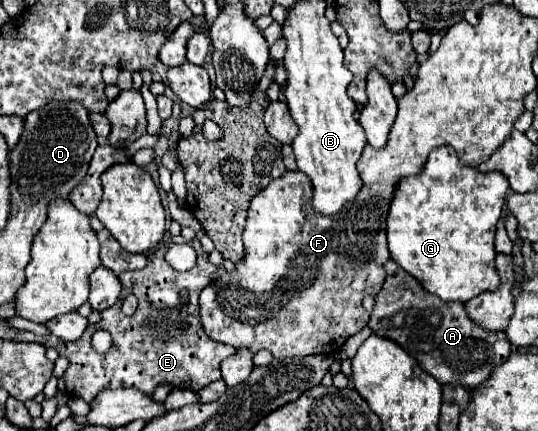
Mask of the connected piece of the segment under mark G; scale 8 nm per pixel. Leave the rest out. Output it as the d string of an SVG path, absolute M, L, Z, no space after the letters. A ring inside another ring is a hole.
M444 146L442 154L429 154L421 174L395 186L387 214L391 258L441 300L467 302L485 290L495 290L501 280L495 268L495 230L507 188L503 174L483 174L461 164L450 146Z

